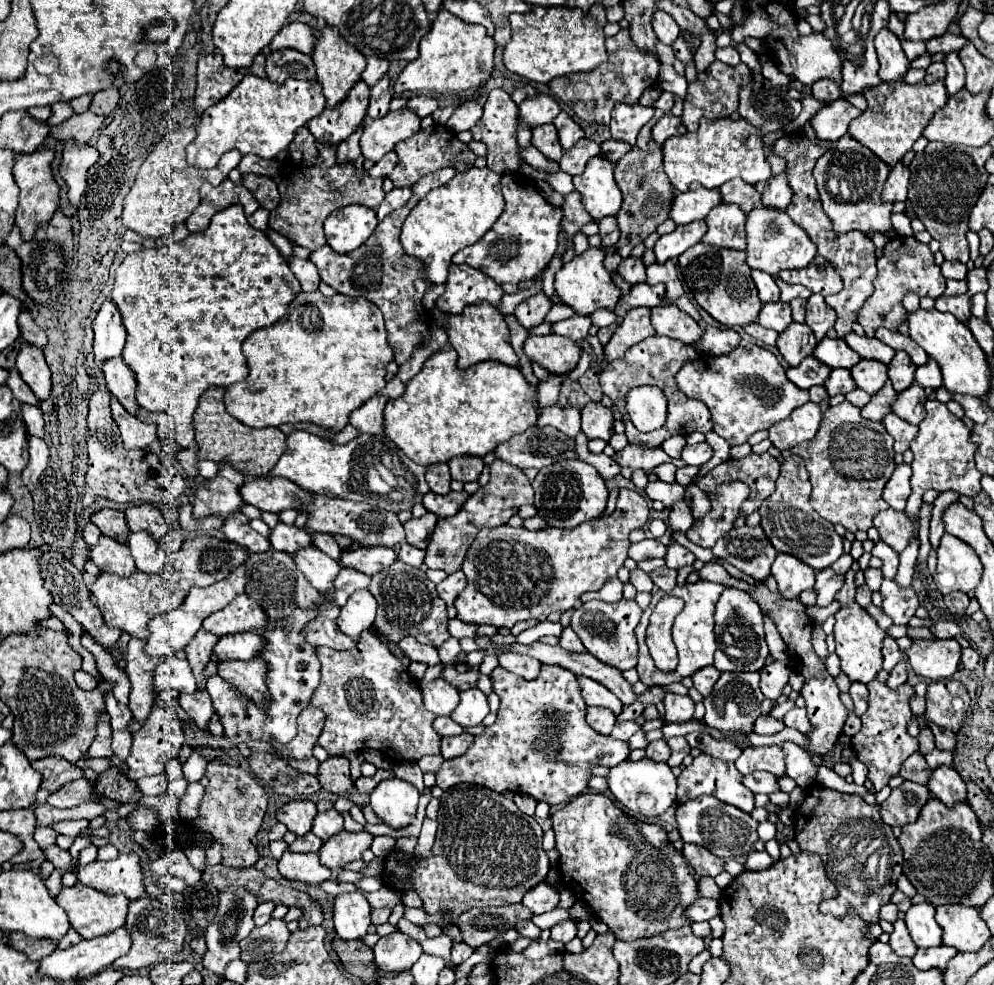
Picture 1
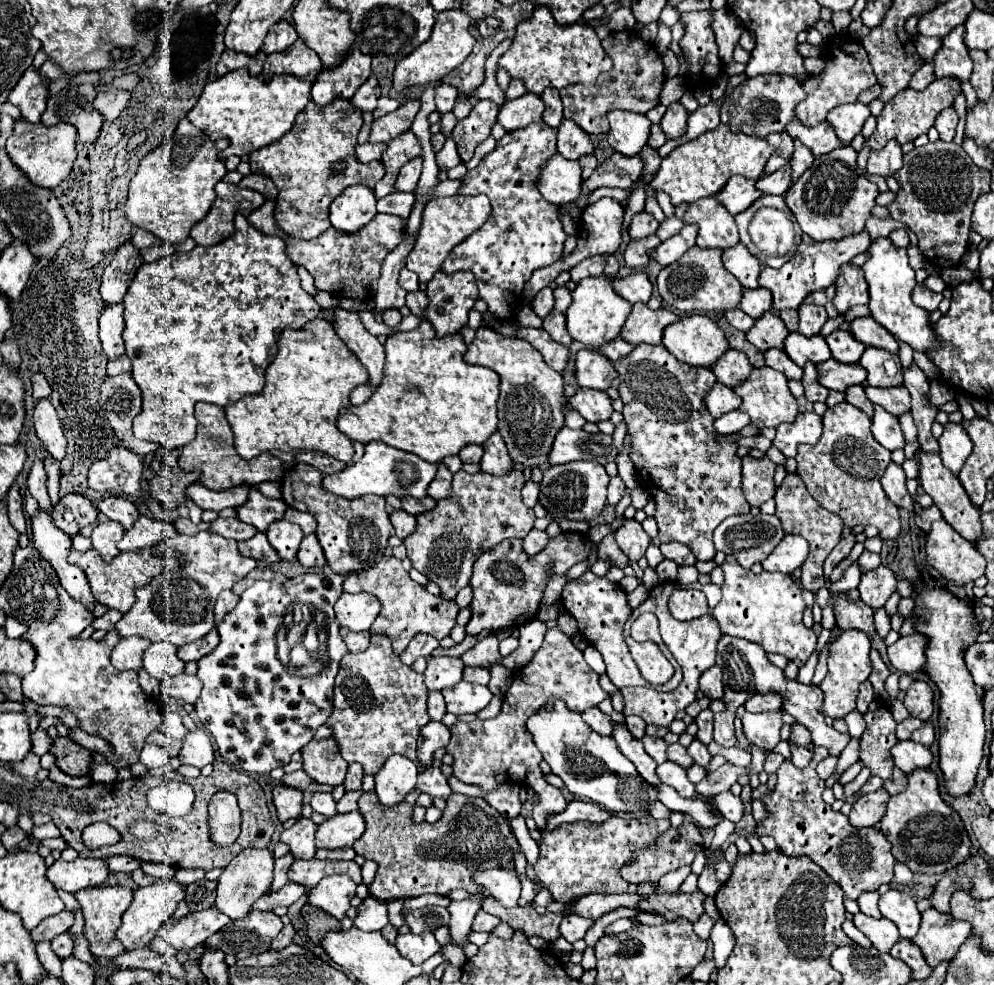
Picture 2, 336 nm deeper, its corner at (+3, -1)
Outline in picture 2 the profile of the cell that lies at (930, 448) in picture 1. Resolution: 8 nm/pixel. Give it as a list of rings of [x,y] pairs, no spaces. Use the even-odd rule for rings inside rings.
[[[955,422],[945,424],[945,430],[943,430],[941,438],[939,438],[939,446],[941,446],[939,456],[941,456],[943,464],[953,474],[957,474],[961,470],[961,466],[965,464],[967,456],[973,450],[973,444],[971,444],[965,428],[961,424],[955,424]]]

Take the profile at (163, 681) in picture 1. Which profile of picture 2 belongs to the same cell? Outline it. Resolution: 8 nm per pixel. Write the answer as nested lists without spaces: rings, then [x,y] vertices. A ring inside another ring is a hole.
[[[167,642],[151,644],[143,654],[143,668],[157,680],[177,676],[185,670],[185,662],[179,660],[177,648]]]

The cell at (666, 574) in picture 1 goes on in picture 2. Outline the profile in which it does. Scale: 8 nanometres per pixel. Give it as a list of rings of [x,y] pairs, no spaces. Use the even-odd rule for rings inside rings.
[[[663,560],[655,570],[657,570],[657,576],[659,576],[659,582],[667,582],[667,580],[671,580],[671,582],[675,582],[675,578],[677,578],[677,564],[675,562],[671,562],[671,560]]]

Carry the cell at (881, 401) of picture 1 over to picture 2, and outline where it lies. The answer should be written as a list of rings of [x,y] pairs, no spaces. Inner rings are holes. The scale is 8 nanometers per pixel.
[[[857,384],[857,386],[851,386],[851,388],[847,388],[847,402],[849,404],[853,404],[853,406],[857,406],[859,410],[863,410],[867,416],[873,416],[873,404],[871,404],[871,400],[867,400],[867,396],[865,396],[865,386],[861,384]]]

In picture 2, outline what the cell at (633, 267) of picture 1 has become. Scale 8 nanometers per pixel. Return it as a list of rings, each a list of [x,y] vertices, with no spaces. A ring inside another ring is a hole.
[[[639,212],[633,216],[631,226],[629,226],[629,238],[631,240],[641,240],[647,236],[653,236],[657,230],[657,220],[651,218],[647,212]]]

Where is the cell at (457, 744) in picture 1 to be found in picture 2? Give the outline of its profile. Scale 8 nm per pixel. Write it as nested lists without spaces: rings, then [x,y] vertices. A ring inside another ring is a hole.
[[[429,722],[425,724],[425,728],[421,728],[421,736],[419,736],[419,762],[427,764],[433,760],[433,752],[437,748],[447,748],[451,740],[451,730],[443,724],[443,722]]]

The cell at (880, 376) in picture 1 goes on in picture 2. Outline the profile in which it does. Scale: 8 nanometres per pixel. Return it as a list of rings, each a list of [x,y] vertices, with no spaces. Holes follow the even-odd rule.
[[[827,360],[817,366],[819,382],[829,390],[845,392],[853,384],[863,384],[867,370],[861,364],[841,364],[837,360]]]

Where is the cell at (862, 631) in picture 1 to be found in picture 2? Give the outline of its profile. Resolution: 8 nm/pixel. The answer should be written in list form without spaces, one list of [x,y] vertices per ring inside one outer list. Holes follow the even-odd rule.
[[[847,630],[843,632],[837,642],[833,642],[829,650],[829,674],[821,682],[821,690],[825,694],[823,702],[823,714],[831,718],[843,718],[851,710],[855,710],[855,700],[859,696],[859,686],[869,678],[871,672],[871,660],[869,660],[869,650],[871,650],[871,640],[865,632],[859,630]]]

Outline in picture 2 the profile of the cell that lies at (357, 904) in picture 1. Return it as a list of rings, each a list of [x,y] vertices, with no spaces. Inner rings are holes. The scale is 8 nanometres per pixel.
[[[343,874],[327,876],[309,892],[309,904],[325,910],[337,920],[343,920],[345,912],[351,908],[351,898],[355,896],[355,888],[357,884],[349,876]]]

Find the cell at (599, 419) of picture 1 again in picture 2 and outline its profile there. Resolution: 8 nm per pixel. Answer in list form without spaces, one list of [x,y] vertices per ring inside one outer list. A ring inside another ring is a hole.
[[[579,388],[575,392],[575,396],[569,400],[571,408],[577,410],[587,422],[603,422],[609,420],[613,408],[611,408],[611,400],[605,392],[601,390],[587,390],[587,388]]]

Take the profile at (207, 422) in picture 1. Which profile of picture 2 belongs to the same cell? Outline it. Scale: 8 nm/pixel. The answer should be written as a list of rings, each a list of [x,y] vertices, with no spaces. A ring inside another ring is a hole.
[[[197,402],[195,404],[195,418],[197,418],[197,436],[193,442],[181,448],[179,466],[185,472],[199,472],[201,484],[205,484],[211,490],[227,490],[239,484],[261,484],[265,480],[279,480],[283,464],[279,458],[275,458],[271,452],[261,452],[259,456],[251,460],[243,460],[235,448],[233,448],[233,432],[229,428],[229,422],[225,418],[225,412],[221,406],[209,404],[209,402]]]

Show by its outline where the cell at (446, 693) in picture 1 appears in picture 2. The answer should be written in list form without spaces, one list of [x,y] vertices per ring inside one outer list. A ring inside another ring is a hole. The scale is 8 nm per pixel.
[[[433,656],[427,660],[425,668],[425,684],[429,690],[443,690],[453,688],[461,682],[463,674],[463,660],[461,658],[449,658],[449,656]]]

